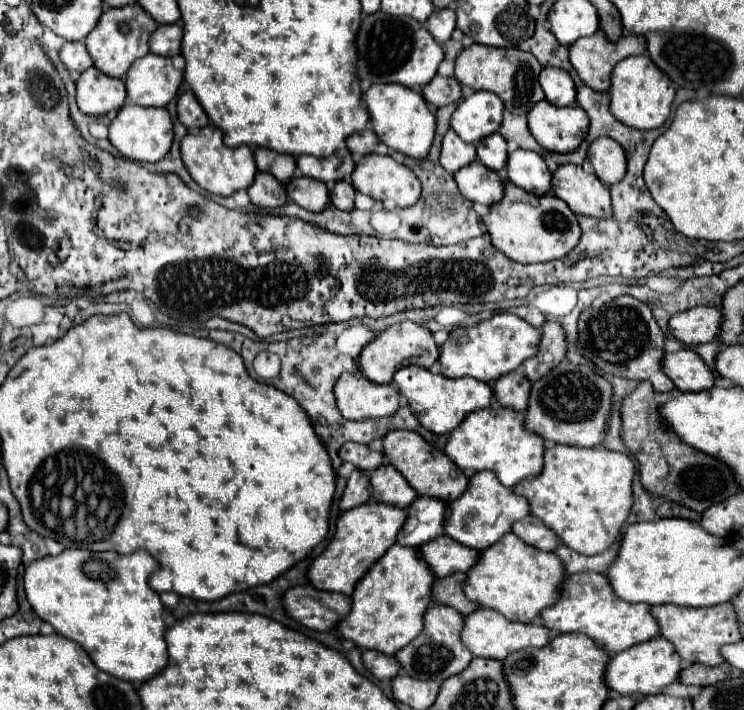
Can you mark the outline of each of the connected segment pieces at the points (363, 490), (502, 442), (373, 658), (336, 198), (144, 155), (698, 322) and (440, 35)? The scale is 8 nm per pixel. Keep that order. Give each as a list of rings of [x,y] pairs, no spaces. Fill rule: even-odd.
[[[353,470],[349,476],[347,488],[343,492],[343,498],[339,502],[341,510],[349,510],[361,504],[367,504],[371,500],[371,486],[369,486],[369,476],[361,474],[361,470]]]
[[[503,406],[485,408],[469,414],[461,426],[457,426],[449,434],[449,442],[445,446],[445,454],[465,472],[475,474],[481,470],[491,470],[497,474],[503,486],[515,486],[517,482],[537,476],[543,466],[545,440],[537,438],[537,434],[529,434],[525,430],[525,416],[517,410],[509,410]]]
[[[365,650],[363,652],[363,664],[379,680],[391,680],[401,670],[401,664],[397,664],[395,656],[387,656],[387,654],[381,654],[377,650],[375,652],[373,650]]]
[[[347,180],[335,182],[333,188],[331,188],[331,192],[329,192],[329,196],[331,196],[331,204],[333,204],[337,210],[345,210],[345,212],[353,210],[355,188],[353,188],[351,182],[347,182]]]
[[[127,102],[109,124],[109,142],[129,160],[159,162],[169,152],[173,142],[171,116],[165,108],[143,108]]]
[[[693,308],[675,314],[669,320],[669,330],[675,338],[689,346],[713,342],[721,330],[723,312],[719,308]]]
[[[443,8],[443,10],[433,10],[433,14],[429,16],[429,20],[425,22],[429,34],[433,34],[433,38],[443,44],[451,38],[451,32],[455,30],[455,12],[451,8]]]

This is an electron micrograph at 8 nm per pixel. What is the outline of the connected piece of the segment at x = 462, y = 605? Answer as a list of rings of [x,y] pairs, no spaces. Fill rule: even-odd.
[[[451,574],[447,578],[439,578],[433,586],[433,596],[437,602],[441,604],[447,604],[447,606],[453,606],[457,608],[461,614],[469,616],[471,612],[475,612],[479,608],[477,602],[469,600],[465,594],[463,594],[463,584],[467,580],[467,574]]]

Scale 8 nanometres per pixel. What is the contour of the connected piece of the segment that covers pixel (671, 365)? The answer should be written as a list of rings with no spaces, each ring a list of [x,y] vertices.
[[[695,350],[665,354],[663,370],[681,392],[701,392],[715,386],[715,374]]]

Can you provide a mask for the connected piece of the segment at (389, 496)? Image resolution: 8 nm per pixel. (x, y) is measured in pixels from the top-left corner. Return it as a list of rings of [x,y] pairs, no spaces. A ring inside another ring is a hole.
[[[381,464],[375,472],[371,472],[371,486],[373,486],[373,500],[389,502],[401,508],[407,508],[417,492],[405,482],[405,476],[393,464]]]

